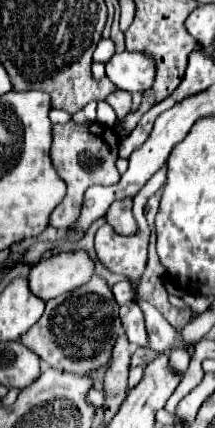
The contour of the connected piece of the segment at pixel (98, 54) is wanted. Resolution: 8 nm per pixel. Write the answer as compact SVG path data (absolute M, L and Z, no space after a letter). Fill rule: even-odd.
M104 38L104 40L100 40L100 44L98 44L98 48L96 48L92 60L104 64L104 62L110 60L110 56L114 56L114 44L112 44L110 38Z

